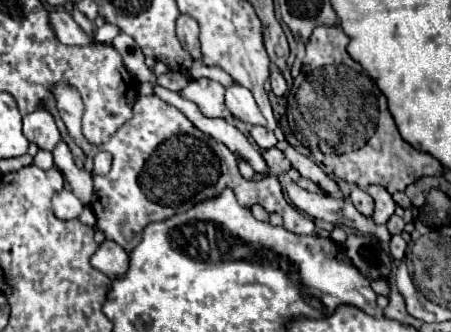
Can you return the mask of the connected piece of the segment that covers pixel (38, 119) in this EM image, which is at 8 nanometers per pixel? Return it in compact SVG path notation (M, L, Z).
M45 109L33 111L23 117L23 133L31 143L37 143L39 149L45 151L53 151L53 147L61 141L55 119Z

